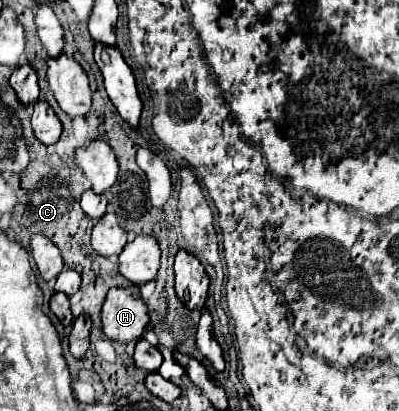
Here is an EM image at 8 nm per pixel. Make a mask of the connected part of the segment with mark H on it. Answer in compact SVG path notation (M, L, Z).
M139 287L111 289L103 305L103 333L121 343L137 343L147 329L147 305L141 299Z

